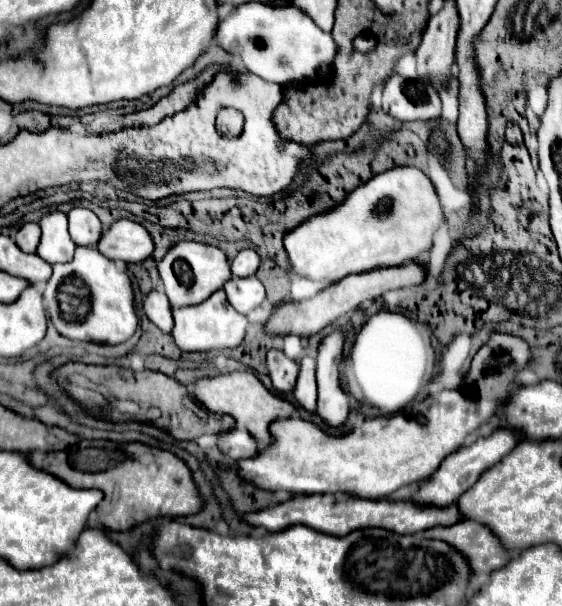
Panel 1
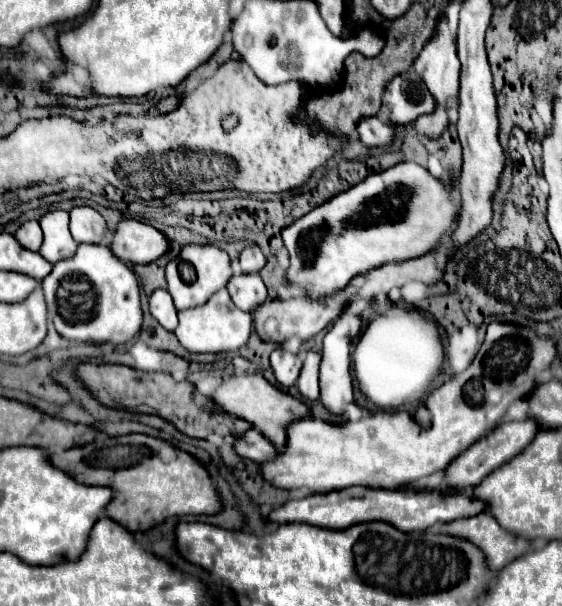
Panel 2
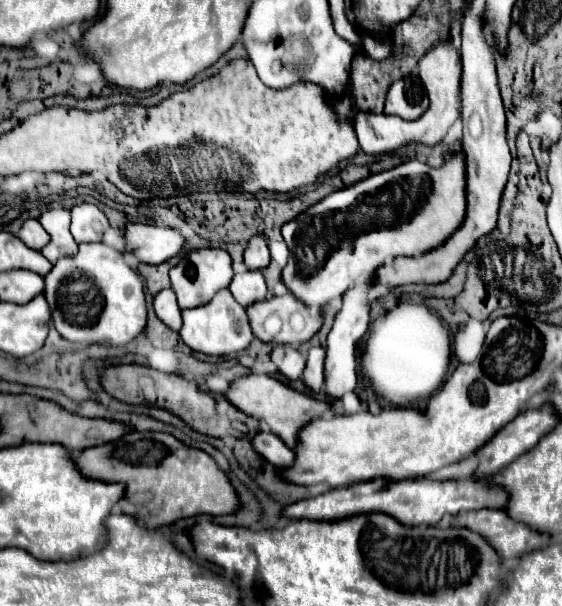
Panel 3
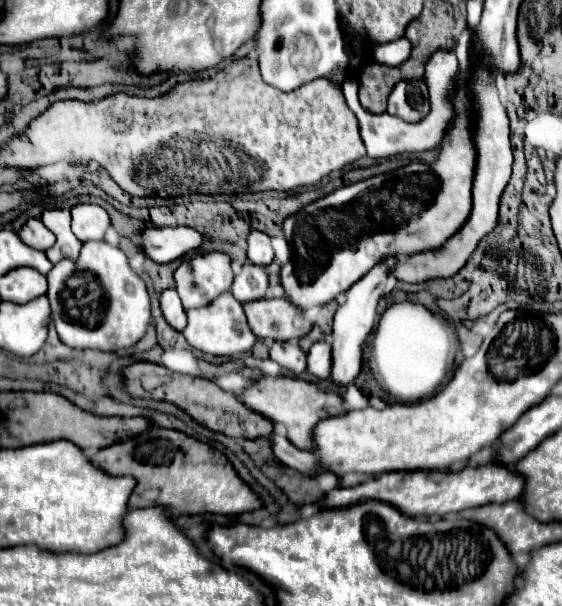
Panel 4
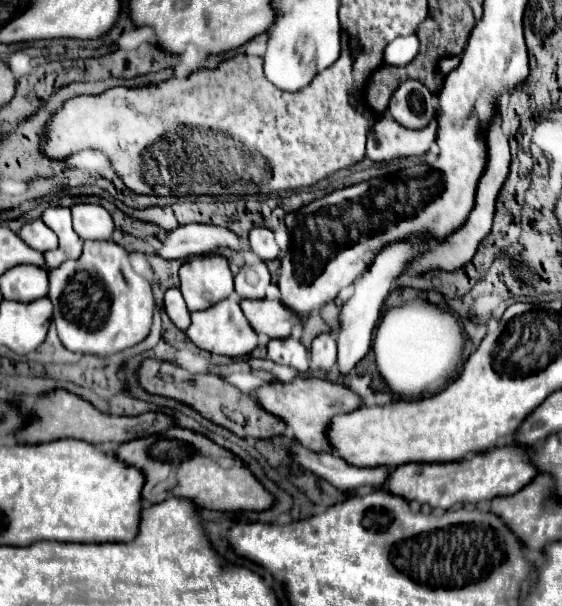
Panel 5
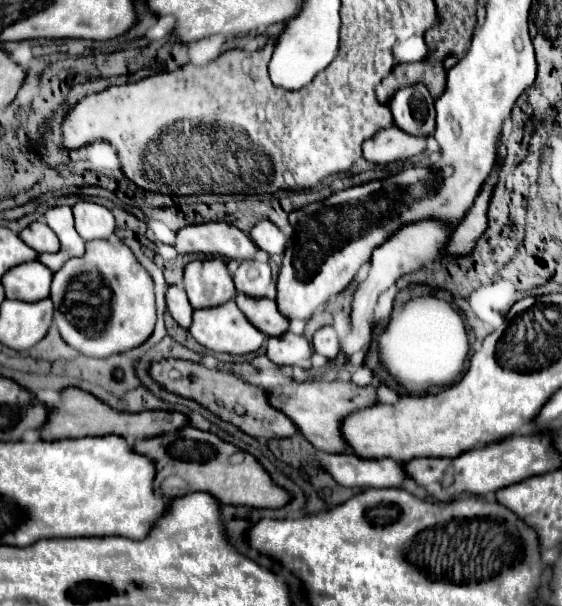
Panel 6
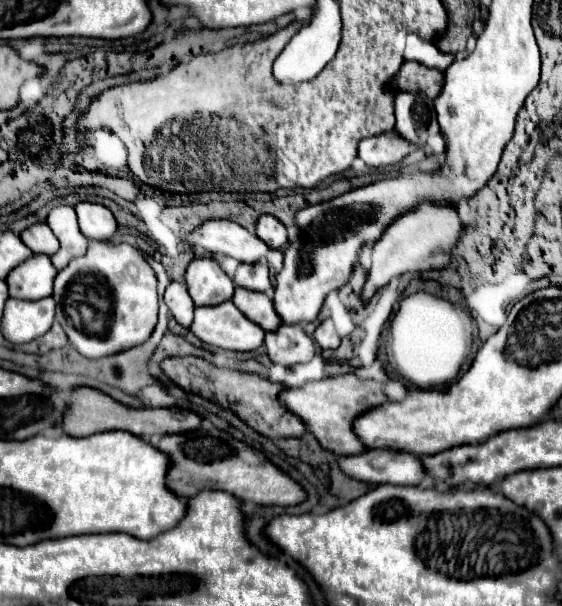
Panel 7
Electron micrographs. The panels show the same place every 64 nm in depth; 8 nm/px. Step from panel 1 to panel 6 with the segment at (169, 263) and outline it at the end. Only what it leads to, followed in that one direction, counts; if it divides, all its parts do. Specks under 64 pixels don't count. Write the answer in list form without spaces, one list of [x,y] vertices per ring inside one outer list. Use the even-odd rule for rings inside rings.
[[[222,258],[190,262],[184,268],[184,290],[192,308],[220,306],[236,296],[234,282]]]

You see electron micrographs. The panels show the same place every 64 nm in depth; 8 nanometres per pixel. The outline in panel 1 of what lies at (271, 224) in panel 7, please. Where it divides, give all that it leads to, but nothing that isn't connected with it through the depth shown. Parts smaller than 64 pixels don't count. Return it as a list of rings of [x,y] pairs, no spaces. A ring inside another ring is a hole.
[[[242,250],[232,262],[234,276],[252,276],[260,266],[260,256],[256,250]]]

